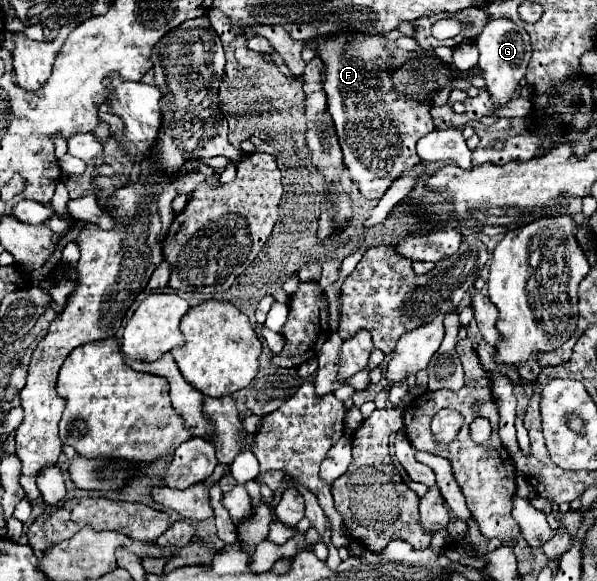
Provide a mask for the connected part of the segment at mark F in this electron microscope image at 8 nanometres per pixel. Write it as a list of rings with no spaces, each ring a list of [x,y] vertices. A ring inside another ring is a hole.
[[[355,34],[355,36],[337,36],[329,38],[329,42],[319,44],[319,56],[325,62],[325,92],[327,92],[327,108],[333,118],[339,146],[343,150],[343,162],[351,174],[351,180],[357,184],[365,198],[381,198],[385,190],[397,180],[405,170],[413,168],[419,162],[415,152],[415,144],[421,136],[433,130],[431,122],[431,106],[417,104],[411,98],[405,98],[391,90],[391,68],[387,66],[389,54],[385,50],[385,42],[381,36]]]

